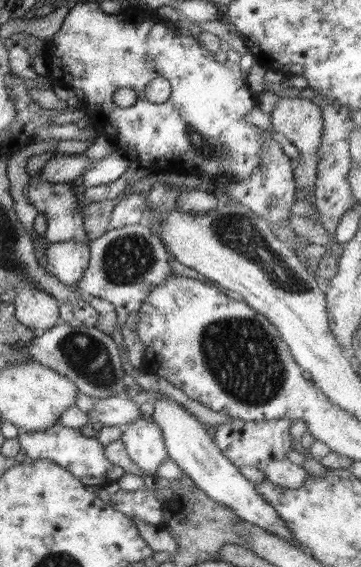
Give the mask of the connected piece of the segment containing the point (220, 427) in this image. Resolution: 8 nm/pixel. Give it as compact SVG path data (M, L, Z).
M232 419L230 422L216 424L211 428L216 446L226 455L226 458L235 464L239 469L244 466L258 468L262 472L265 466L273 460L284 460L286 454L293 450L294 437L290 433L292 421L290 419L278 419L269 421L243 421Z

